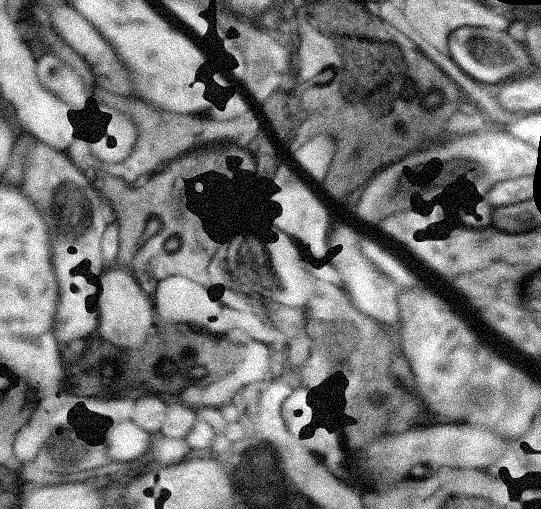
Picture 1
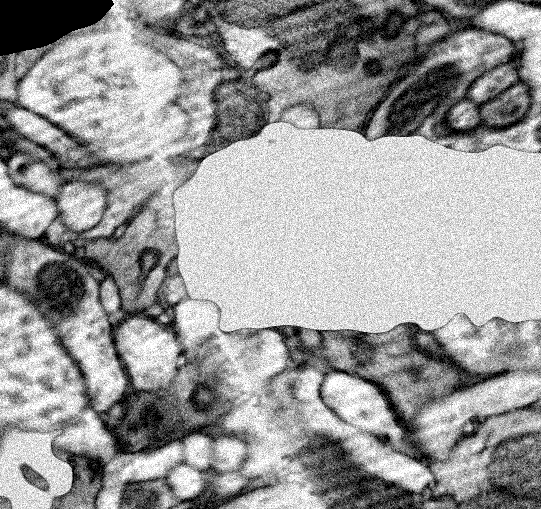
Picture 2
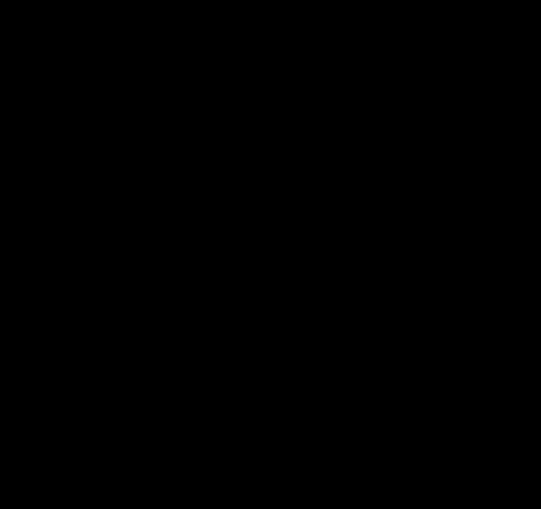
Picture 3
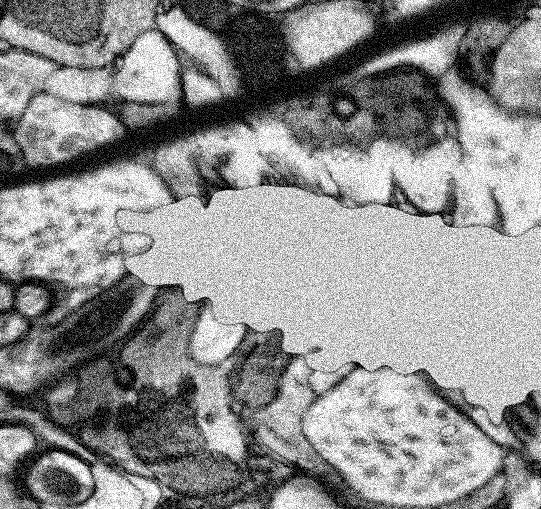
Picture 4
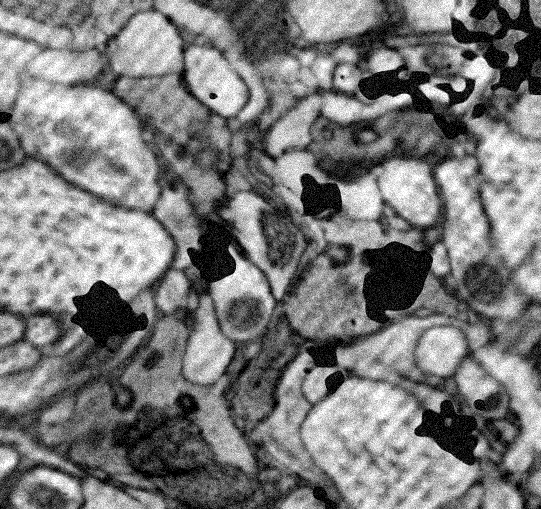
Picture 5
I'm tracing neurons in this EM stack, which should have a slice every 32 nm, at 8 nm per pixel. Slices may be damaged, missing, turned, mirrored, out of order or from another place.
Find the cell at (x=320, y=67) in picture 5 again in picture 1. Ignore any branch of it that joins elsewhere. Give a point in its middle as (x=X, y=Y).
(x=198, y=437)

